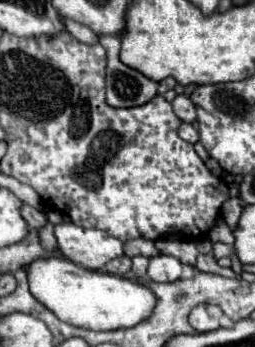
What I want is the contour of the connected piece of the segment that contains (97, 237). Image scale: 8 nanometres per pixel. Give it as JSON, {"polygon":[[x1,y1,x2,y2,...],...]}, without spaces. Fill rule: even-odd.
{"polygon":[[55,224,57,250,63,258,71,260,81,268,99,270,109,260,123,254,123,242,99,232,97,228,81,228,75,224]]}

